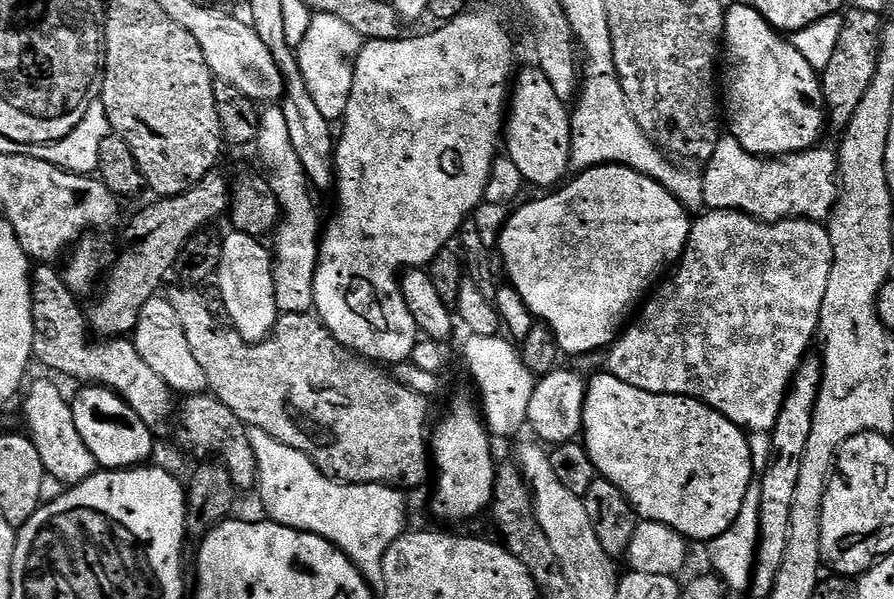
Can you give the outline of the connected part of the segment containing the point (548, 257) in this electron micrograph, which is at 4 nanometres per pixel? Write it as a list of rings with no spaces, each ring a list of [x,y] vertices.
[[[599,164],[597,168],[585,168],[579,174],[576,174],[576,177],[574,176],[563,186],[557,187],[551,194],[541,195],[544,196],[541,200],[532,200],[529,204],[522,205],[513,216],[511,213],[505,219],[504,227],[501,228],[498,237],[498,249],[500,248],[500,258],[498,254],[498,260],[500,264],[501,262],[504,263],[504,272],[508,275],[508,280],[512,283],[513,289],[508,286],[504,287],[504,285],[499,287],[493,300],[496,309],[499,311],[501,325],[513,341],[524,341],[537,320],[547,324],[548,329],[556,335],[558,346],[565,357],[588,356],[591,352],[598,351],[599,348],[604,350],[615,344],[616,337],[621,335],[622,329],[629,317],[633,315],[634,309],[649,295],[650,289],[657,283],[656,275],[663,270],[664,263],[667,260],[672,260],[671,262],[679,261],[693,226],[693,221],[688,220],[688,216],[690,216],[689,209],[685,208],[678,198],[674,198],[674,194],[667,192],[654,178],[644,176],[633,168],[627,168],[625,164]]]

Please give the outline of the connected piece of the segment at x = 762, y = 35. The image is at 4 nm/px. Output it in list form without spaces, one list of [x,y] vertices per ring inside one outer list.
[[[748,2],[736,4],[733,8],[731,5],[724,14],[724,38],[722,41],[722,116],[726,121],[727,131],[736,137],[736,141],[747,152],[765,158],[789,156],[795,152],[805,152],[807,148],[817,147],[821,143],[820,135],[826,132],[826,109],[824,106],[824,95],[820,89],[820,77],[817,69],[812,68],[810,62],[806,62],[806,58],[802,58],[802,54],[798,54],[798,50],[794,50],[791,39],[785,38],[775,28],[771,28],[766,22],[766,18],[762,18],[762,14],[758,14],[758,10]]]

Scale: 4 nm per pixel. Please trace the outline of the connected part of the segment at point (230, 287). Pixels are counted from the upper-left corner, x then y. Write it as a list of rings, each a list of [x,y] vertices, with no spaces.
[[[234,231],[227,235],[222,240],[220,269],[216,271],[214,284],[220,287],[218,299],[224,304],[224,316],[232,319],[231,327],[246,343],[255,346],[266,340],[276,325],[278,309],[272,277],[274,256],[260,245],[263,243],[255,236]]]

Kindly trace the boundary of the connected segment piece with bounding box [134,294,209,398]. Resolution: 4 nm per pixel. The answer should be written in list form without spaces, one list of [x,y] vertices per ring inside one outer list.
[[[158,294],[146,306],[142,306],[142,314],[136,323],[134,343],[138,354],[146,358],[147,364],[158,373],[158,378],[166,382],[173,393],[181,397],[199,396],[209,391],[208,379],[198,358],[190,350],[190,342],[186,342],[186,330],[182,330],[182,322],[178,322],[178,313],[174,306],[163,295]]]

